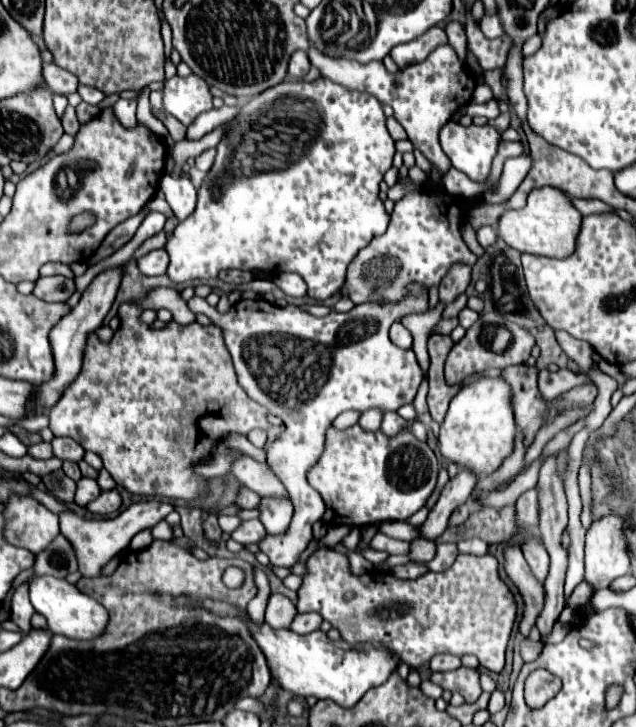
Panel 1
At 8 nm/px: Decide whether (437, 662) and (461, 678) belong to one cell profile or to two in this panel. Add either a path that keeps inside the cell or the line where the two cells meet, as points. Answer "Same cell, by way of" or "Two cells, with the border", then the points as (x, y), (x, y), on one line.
Two cells, with the border (433, 672), (455, 671), (456, 669), (459, 669), (461, 666)

